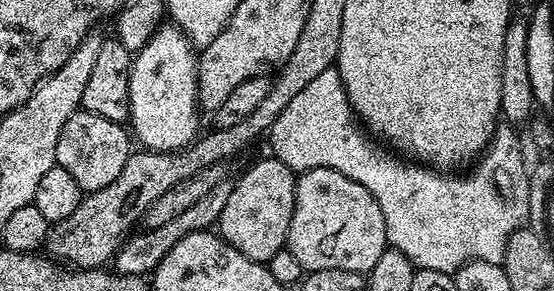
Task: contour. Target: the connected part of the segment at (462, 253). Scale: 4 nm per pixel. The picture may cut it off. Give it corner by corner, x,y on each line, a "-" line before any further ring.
334,67
323,71
291,99
283,109
283,114
279,115
279,119
269,130
269,136
272,156
294,173
322,168
333,169
339,171
339,175
347,175
347,179
355,179
355,183
367,187
367,191
371,191
371,195
383,211
386,242
403,255
407,255
414,267
456,274
468,261
486,261
501,265
505,259
509,236
527,222
530,202
529,170
526,154
524,153
525,157
521,154
522,138
517,138
513,129
516,128
510,122
498,120
493,140
476,164
468,170
469,177
449,177
453,175
446,175
440,168
424,163
410,163
393,151
384,153
380,149
382,146
371,140
370,134
354,113
347,99
347,91
343,87
343,79

